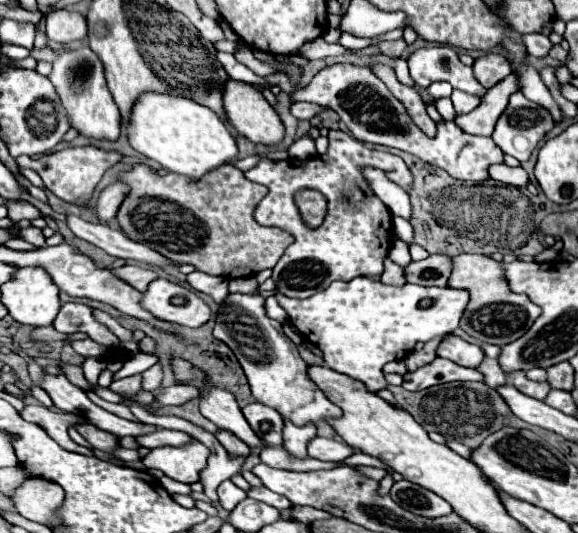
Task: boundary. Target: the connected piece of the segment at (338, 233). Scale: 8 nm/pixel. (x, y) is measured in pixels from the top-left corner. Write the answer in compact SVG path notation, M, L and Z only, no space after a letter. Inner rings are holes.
M330 130L328 140L328 152L314 160L262 160L258 166L244 172L246 178L258 184L266 184L266 188L270 190L256 208L256 222L260 222L262 226L282 228L294 236L294 242L286 248L272 274L276 288L290 298L314 296L326 290L334 280L350 280L356 276L382 276L384 260L394 240L392 214L364 178L362 170L366 166L384 170L388 180L392 180L406 192L412 190L414 176L400 156L380 148L368 148L370 145L348 136L342 130ZM304 188L318 190L328 200L326 218L318 228L306 226L302 222L302 216L298 214L294 194Z

